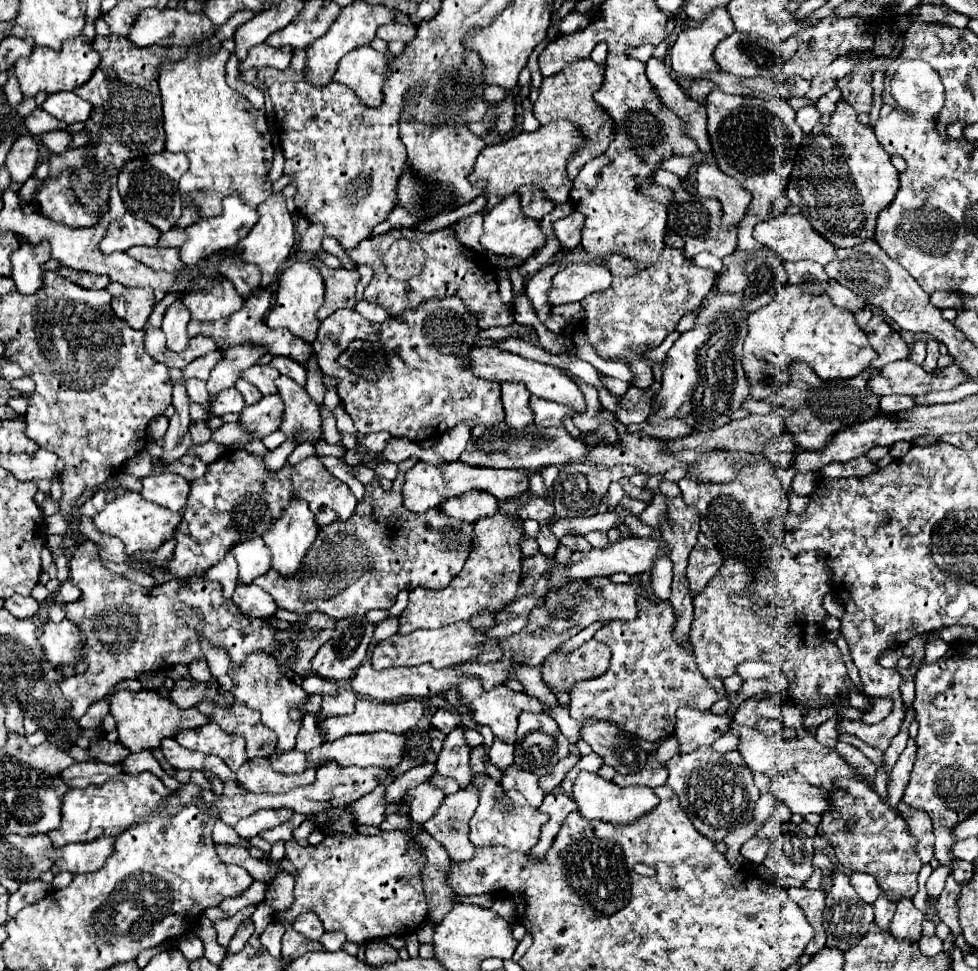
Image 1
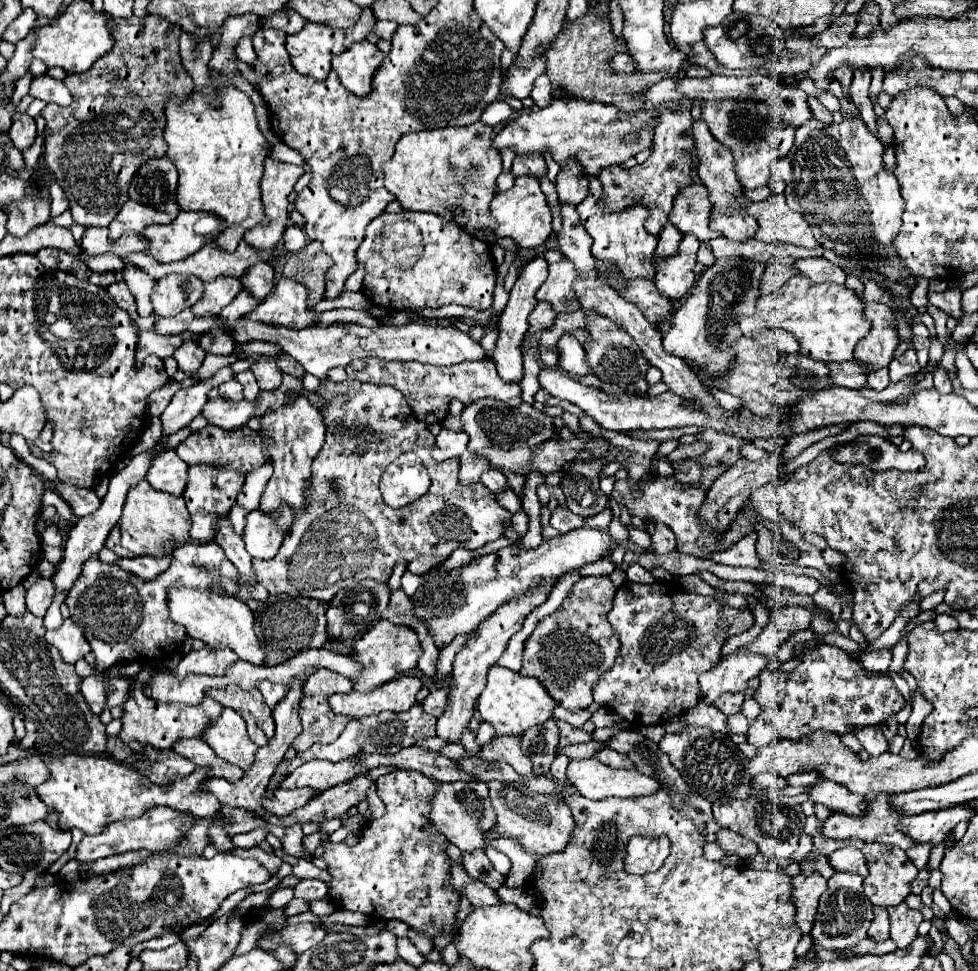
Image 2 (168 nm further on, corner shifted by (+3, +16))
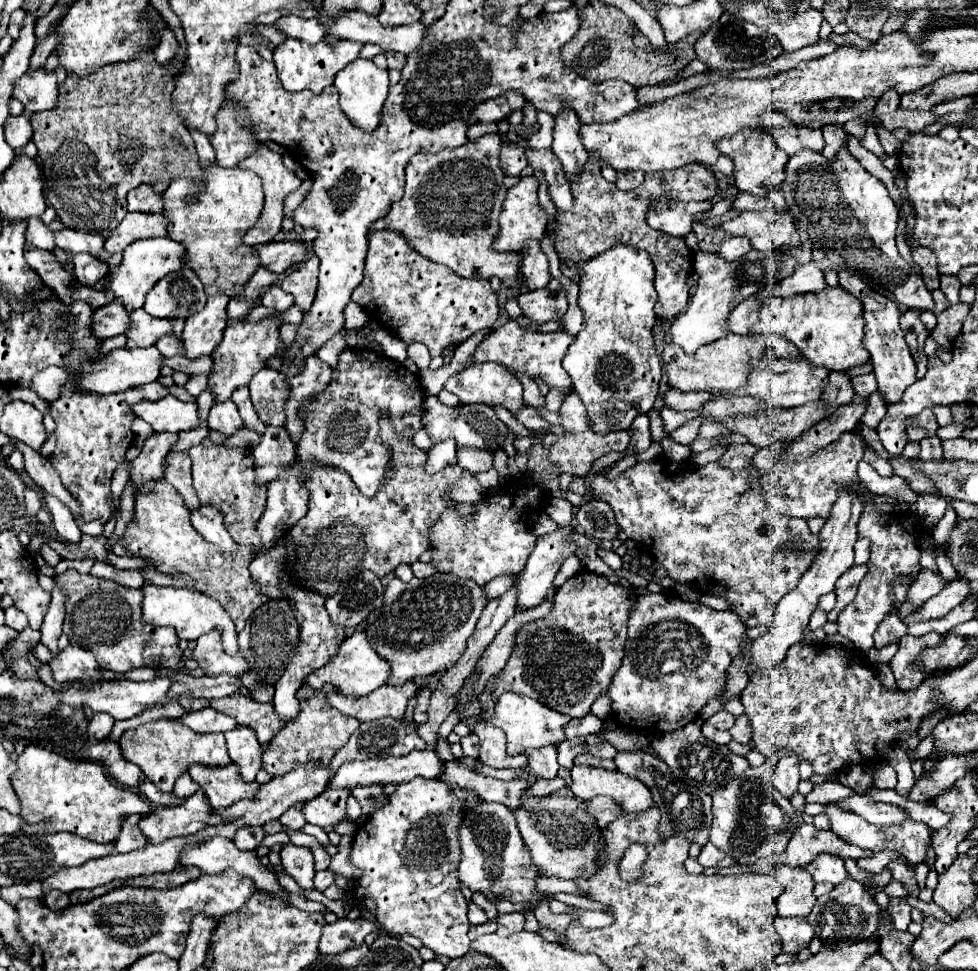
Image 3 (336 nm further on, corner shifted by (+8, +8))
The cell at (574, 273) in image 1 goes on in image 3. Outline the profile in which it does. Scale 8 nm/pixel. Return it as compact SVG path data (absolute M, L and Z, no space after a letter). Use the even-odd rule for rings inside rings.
M550 280L550 284L542 290L520 294L518 304L520 304L524 316L528 320L534 320L536 324L560 320L568 310L566 292L558 280Z

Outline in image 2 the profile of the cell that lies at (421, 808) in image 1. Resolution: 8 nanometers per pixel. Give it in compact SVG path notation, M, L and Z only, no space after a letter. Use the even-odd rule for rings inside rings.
M435 782L433 798L429 804L429 820L431 824L459 850L475 850L479 846L485 846L483 834L493 826L495 812L491 810L489 796L487 796L487 784L477 782Z

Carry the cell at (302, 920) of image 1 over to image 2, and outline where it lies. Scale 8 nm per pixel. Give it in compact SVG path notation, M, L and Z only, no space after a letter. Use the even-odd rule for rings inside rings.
M301 880L293 890L295 898L303 898L307 902L323 900L327 896L327 884L323 880Z

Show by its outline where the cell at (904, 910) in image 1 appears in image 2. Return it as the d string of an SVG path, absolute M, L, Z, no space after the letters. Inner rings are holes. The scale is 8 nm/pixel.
M905 902L897 906L889 906L889 922L891 922L891 940L897 948L907 948L917 938L917 926L921 924L921 912L909 908Z

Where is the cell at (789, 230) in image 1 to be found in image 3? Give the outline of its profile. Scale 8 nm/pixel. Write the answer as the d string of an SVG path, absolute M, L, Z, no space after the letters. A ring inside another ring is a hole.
M742 212L720 224L730 236L744 236L756 250L776 250L782 246L800 246L794 218L788 212Z

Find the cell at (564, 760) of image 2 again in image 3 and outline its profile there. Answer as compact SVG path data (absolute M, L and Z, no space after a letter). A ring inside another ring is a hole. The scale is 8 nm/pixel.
M556 778L556 780L536 780L528 792L532 794L532 798L548 798L556 792L560 792L564 788L564 780Z

